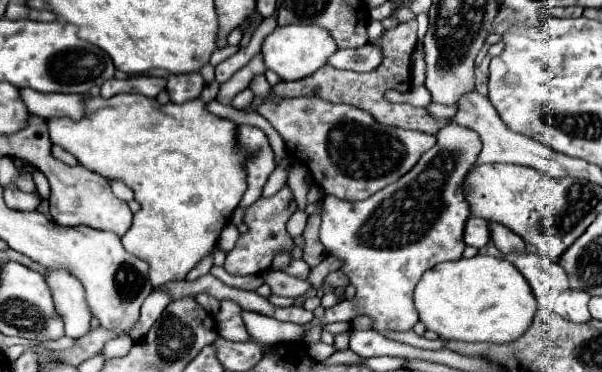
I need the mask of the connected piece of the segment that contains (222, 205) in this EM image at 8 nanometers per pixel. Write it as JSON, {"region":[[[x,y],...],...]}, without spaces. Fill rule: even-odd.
{"region":[[[121,93],[111,99],[89,97],[85,117],[81,121],[63,117],[49,119],[47,125],[51,141],[75,155],[83,167],[107,179],[119,179],[135,191],[135,199],[141,209],[133,213],[133,225],[123,235],[121,243],[127,251],[131,251],[131,255],[149,265],[153,287],[185,279],[185,275],[215,249],[221,229],[227,225],[233,209],[239,205],[247,189],[245,155],[237,139],[237,125],[209,113],[207,103],[199,97],[167,105],[137,93]]]}

